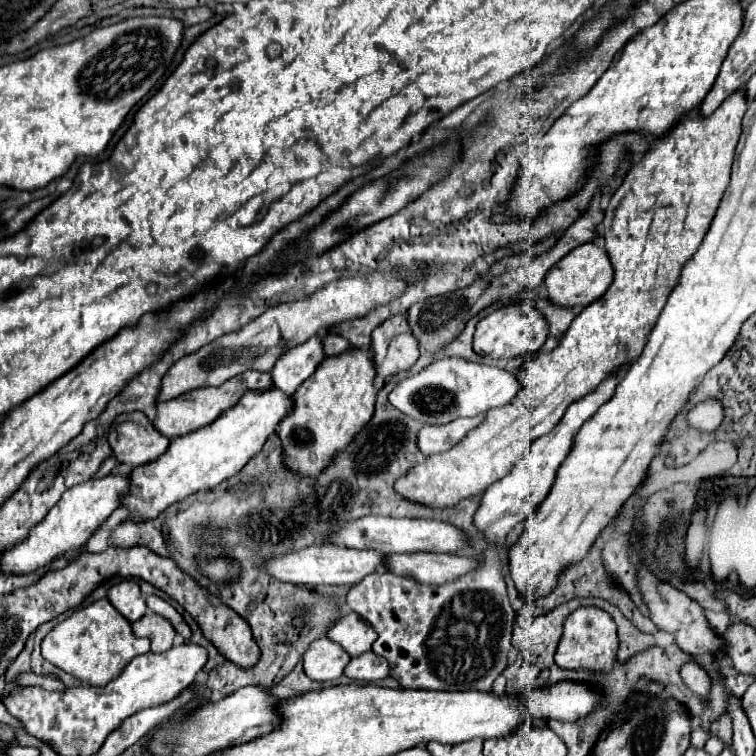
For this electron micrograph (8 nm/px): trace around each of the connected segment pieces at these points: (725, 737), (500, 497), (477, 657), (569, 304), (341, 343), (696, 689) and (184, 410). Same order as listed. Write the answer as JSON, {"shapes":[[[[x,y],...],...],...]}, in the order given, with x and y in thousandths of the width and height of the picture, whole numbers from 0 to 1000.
{"shapes":[[[[954,947],[948,955],[940,958],[940,968],[956,979],[959,989],[967,989],[967,950]]],[[[832,481],[829,484],[819,484],[813,489],[813,495],[808,495],[806,500],[800,500],[782,521],[771,524],[769,529],[758,532],[747,550],[742,553],[742,558],[721,577],[710,579],[705,587],[702,587],[702,595],[676,619],[676,624],[657,635],[655,640],[649,640],[639,656],[636,656],[636,669],[628,680],[628,693],[634,701],[644,704],[644,712],[647,717],[665,717],[668,709],[684,696],[684,690],[694,688],[697,683],[702,683],[708,677],[708,672],[721,661],[721,656],[726,653],[731,638],[734,638],[734,630],[737,630],[737,619],[742,616],[742,611],[750,606],[755,590],[758,590],[758,579],[761,574],[766,571],[766,566],[803,532],[808,529],[816,508],[821,505],[821,500],[827,497],[827,492],[832,489]]],[[[657,728],[642,730],[639,754],[628,754],[628,759],[615,759],[615,765],[586,775],[554,772],[517,757],[488,759],[462,778],[456,796],[462,807],[472,810],[496,831],[501,844],[493,852],[493,862],[512,870],[512,876],[517,878],[517,894],[533,910],[649,913],[652,899],[671,881],[681,807],[673,799],[671,772],[660,754]]],[[[771,323],[755,331],[724,360],[718,378],[724,386],[724,397],[729,402],[742,407],[774,407],[784,402],[790,394],[795,394],[808,373],[811,373],[811,352],[806,347],[803,333],[787,323]]],[[[430,444],[427,450],[430,450],[430,466],[433,466],[433,471],[451,471],[454,466],[459,466],[459,463],[467,460],[467,455],[459,452],[451,444]]],[[[914,870],[911,876],[906,876],[901,881],[901,899],[903,905],[925,923],[938,923],[940,915],[940,897],[938,892],[925,881],[925,876],[919,870]]],[[[329,489],[329,492],[321,492],[306,503],[300,503],[298,508],[287,511],[287,513],[261,513],[261,516],[253,516],[253,519],[245,519],[229,529],[221,529],[221,532],[210,532],[208,534],[208,550],[202,556],[205,566],[221,577],[221,579],[237,579],[237,577],[245,577],[250,571],[258,571],[274,561],[279,561],[292,545],[298,545],[300,540],[311,537],[313,529],[327,519],[327,516],[351,516],[358,511],[358,497],[356,495],[348,495],[348,492],[337,492],[337,489]]]]}

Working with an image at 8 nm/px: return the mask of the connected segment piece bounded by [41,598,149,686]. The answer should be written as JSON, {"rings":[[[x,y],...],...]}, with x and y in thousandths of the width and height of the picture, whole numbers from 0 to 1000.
{"rings":[[[142,791],[128,794],[102,810],[97,810],[89,820],[78,823],[54,849],[57,870],[99,894],[115,907],[142,905],[168,876],[184,865],[197,862],[197,847],[181,844],[173,833],[168,817],[163,817]]]}

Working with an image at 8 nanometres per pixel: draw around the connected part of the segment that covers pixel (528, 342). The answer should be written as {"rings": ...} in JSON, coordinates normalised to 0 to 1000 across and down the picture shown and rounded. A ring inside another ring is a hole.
{"rings":[[[692,397],[687,402],[660,407],[644,421],[639,421],[631,429],[631,437],[626,444],[626,463],[628,468],[639,466],[642,471],[649,471],[649,474],[684,474],[694,468],[708,468],[721,455],[724,442],[726,442],[726,434],[721,421],[697,397]]]}

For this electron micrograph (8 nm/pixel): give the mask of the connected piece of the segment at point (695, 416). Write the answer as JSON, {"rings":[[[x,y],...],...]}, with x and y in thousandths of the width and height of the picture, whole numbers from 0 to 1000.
{"rings":[[[935,526],[919,537],[914,537],[914,542],[909,542],[906,556],[914,566],[927,569],[927,571],[943,571],[954,563],[956,558],[956,534],[951,526]]]}

